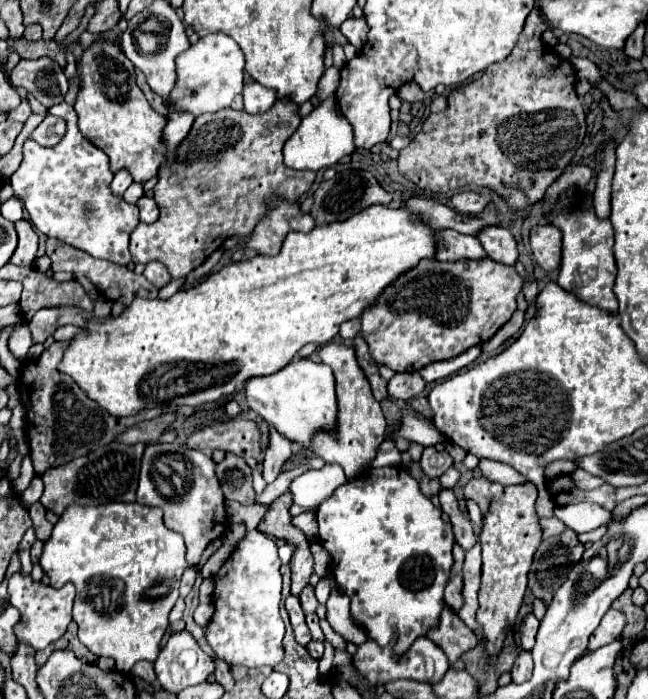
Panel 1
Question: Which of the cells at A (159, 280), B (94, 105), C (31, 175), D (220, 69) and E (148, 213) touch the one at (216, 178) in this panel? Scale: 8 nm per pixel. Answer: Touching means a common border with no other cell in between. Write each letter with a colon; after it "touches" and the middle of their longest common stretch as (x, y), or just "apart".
A: touches (161, 263)
B: touches (159, 167)
C: touches (129, 240)
D: touches (213, 112)
E: touches (159, 213)

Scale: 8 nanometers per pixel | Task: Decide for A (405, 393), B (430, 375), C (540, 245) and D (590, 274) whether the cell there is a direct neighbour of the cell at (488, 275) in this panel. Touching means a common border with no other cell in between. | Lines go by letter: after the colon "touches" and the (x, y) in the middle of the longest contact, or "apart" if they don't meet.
A: touches (407, 371)
B: touches (448, 359)
C: apart
D: apart

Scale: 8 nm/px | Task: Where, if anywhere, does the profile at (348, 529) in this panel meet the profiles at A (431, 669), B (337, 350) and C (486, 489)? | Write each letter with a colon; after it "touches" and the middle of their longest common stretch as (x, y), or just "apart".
A: touches (392, 650)
B: touches (358, 473)
C: apart

